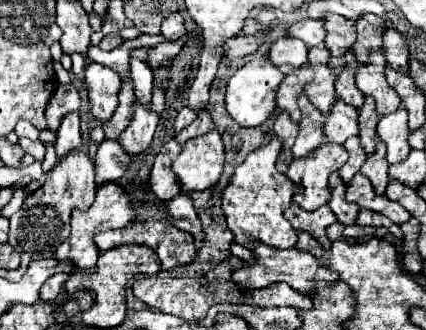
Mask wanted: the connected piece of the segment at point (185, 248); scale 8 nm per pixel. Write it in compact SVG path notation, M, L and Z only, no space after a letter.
M145 221L145 223L135 223L123 229L113 229L113 231L103 231L95 235L95 243L101 251L107 251L111 247L119 247L119 245L129 245L129 243L139 243L139 245L147 245L151 247L163 269L173 269L177 265L187 265L193 263L197 257L197 247L195 247L195 239L191 233L185 233L181 229L177 229L173 223L169 221Z

